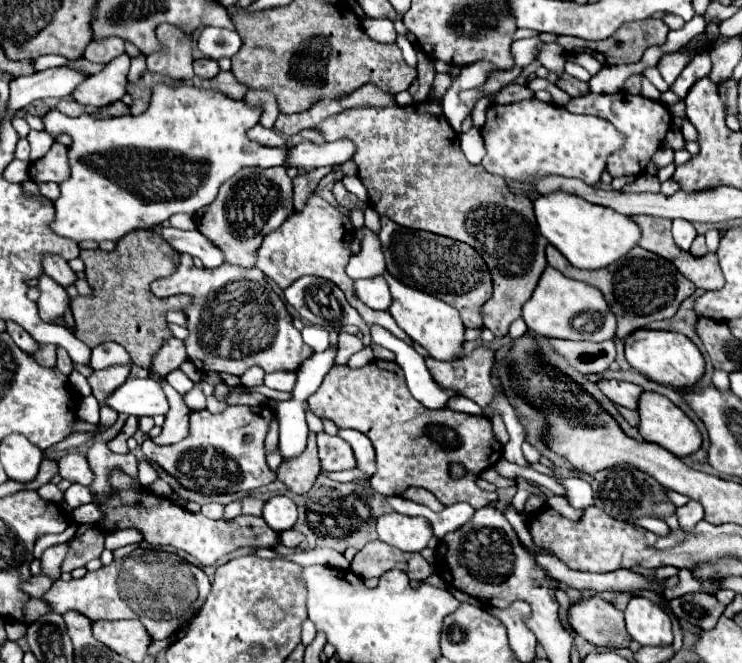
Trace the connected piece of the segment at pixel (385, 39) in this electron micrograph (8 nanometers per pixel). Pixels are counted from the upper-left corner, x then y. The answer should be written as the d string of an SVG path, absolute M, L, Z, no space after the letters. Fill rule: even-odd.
M364 18L362 20L366 34L379 43L394 43L398 34L394 30L394 24L388 18L380 18L380 20L372 20L372 18Z

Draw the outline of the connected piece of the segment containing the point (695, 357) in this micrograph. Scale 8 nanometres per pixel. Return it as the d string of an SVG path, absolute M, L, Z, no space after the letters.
M636 330L624 340L624 346L626 346L626 360L630 362L630 366L656 384L664 384L674 390L684 390L684 388L690 390L704 376L704 368L706 368L704 356L690 338L678 332Z

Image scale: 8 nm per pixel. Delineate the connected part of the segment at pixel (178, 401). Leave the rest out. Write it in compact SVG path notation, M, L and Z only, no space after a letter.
M164 388L164 392L168 396L170 410L166 414L162 434L158 438L154 438L154 442L156 444L174 444L174 442L180 442L188 434L190 408L184 404L184 400L180 398L180 394L174 388Z

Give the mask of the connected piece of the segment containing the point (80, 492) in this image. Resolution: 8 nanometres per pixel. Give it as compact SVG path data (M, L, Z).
M72 484L66 492L64 492L64 500L68 502L70 508L78 508L80 504L88 504L92 500L92 492L86 486L80 484Z

